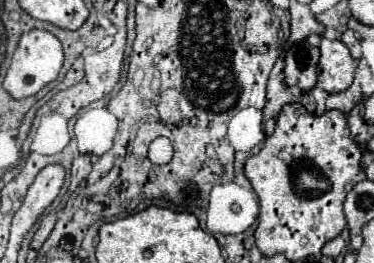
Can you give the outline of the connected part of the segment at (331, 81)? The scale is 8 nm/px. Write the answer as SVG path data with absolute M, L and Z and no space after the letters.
M321 40L321 58L317 66L317 88L333 94L343 92L353 84L355 62L349 54L349 48L341 40Z

